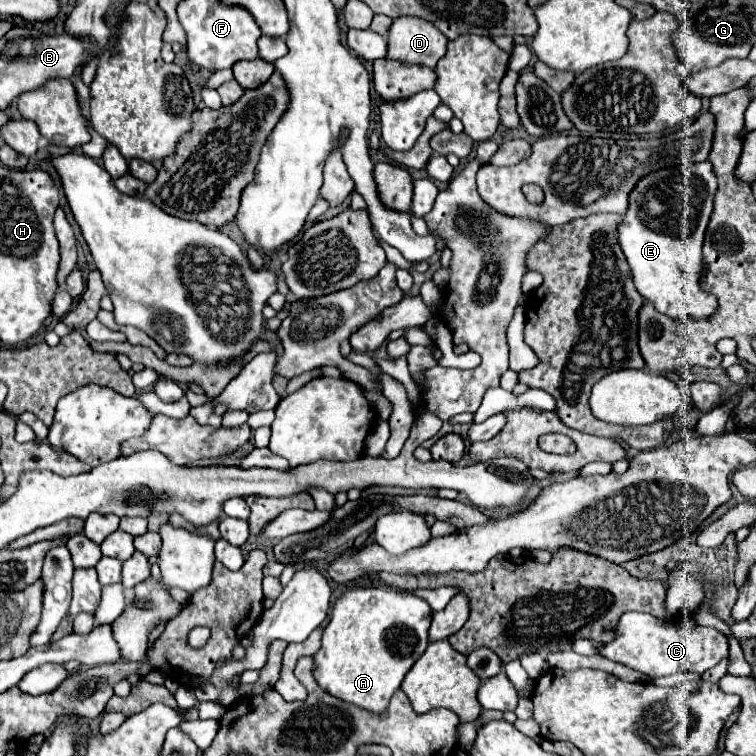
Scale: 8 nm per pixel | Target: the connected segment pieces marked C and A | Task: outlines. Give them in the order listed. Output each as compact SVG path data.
M626 612L616 624L614 640L604 644L600 654L646 676L668 676L676 672L704 674L706 670L720 664L720 660L728 658L728 638L716 628L662 626L662 622L652 614Z
M354 588L340 596L322 634L322 646L312 656L314 678L322 690L372 714L388 708L392 694L428 646L430 606L394 588Z

